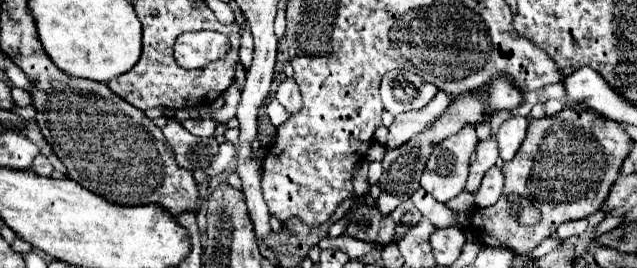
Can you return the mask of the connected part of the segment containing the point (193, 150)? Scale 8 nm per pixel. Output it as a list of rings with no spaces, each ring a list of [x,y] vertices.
[[[170,119],[162,127],[162,133],[174,151],[176,163],[184,169],[190,169],[190,171],[206,169],[214,159],[214,155],[218,153],[218,143],[214,137],[208,137],[208,139],[196,137],[188,133],[176,119]]]

